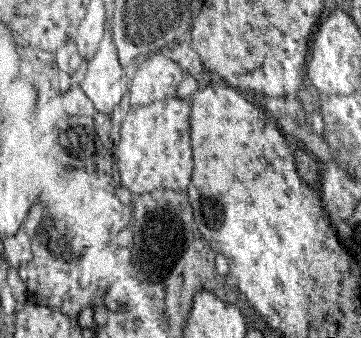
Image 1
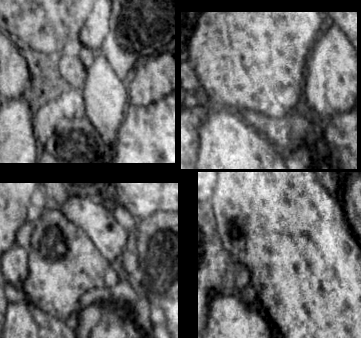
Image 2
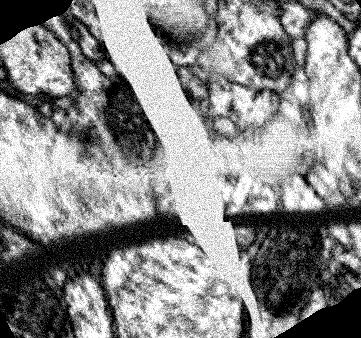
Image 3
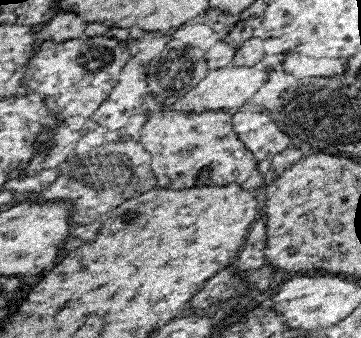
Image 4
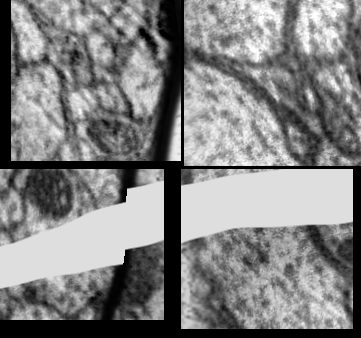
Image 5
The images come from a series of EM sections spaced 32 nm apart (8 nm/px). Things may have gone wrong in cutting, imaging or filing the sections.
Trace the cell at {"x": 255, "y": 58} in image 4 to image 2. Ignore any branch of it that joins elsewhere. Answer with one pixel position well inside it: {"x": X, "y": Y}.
{"x": 72, "y": 69}

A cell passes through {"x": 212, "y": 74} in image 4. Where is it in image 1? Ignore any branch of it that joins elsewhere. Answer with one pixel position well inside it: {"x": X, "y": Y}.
{"x": 106, "y": 84}

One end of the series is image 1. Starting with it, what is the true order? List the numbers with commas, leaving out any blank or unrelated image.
1, 5, 3, 2, 4

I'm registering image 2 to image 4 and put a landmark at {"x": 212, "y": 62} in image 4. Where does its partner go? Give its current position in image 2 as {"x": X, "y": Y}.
{"x": 76, "y": 111}

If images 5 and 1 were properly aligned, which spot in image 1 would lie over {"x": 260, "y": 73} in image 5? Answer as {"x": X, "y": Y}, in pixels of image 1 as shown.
{"x": 275, "y": 104}

